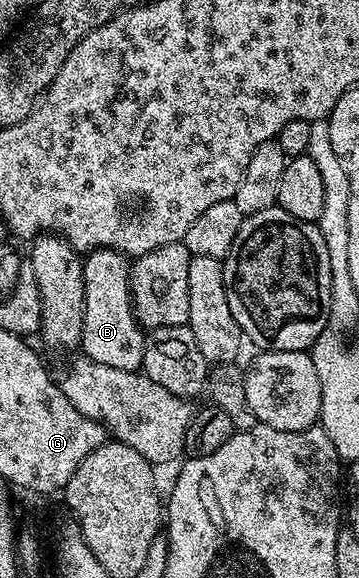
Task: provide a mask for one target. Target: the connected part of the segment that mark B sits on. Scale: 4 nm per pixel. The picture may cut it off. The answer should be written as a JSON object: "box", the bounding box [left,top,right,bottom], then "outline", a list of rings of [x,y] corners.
{"box":[80,250,146,371],"outline":[[[90,250],[83,258],[83,332],[80,353],[107,364],[107,368],[140,371],[143,367],[146,331],[133,314],[133,297],[129,291],[131,262],[118,250]]]}

